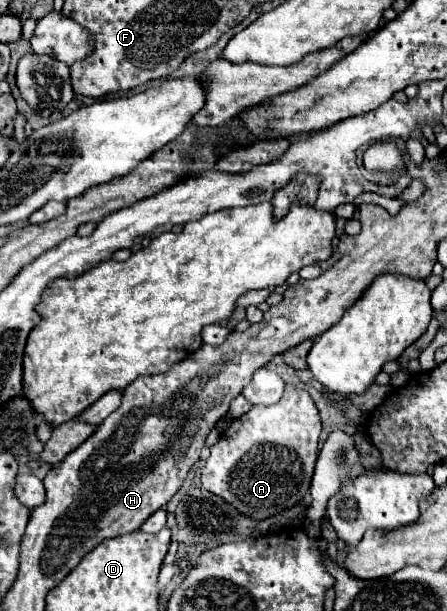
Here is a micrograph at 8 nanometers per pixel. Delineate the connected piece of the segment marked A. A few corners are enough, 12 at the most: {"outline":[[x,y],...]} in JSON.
{"outline":[[307,389],[235,419],[201,473],[257,521],[309,493],[321,421]]}

